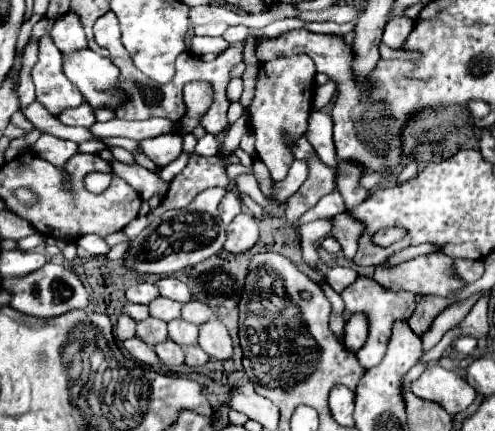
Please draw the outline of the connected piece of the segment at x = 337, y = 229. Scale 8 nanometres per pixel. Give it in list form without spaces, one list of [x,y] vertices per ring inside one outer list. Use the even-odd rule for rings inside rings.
[[[346,212],[333,218],[331,235],[341,243],[341,249],[343,249],[345,259],[349,259],[349,261],[353,259],[355,249],[357,249],[357,241],[359,241],[359,237],[361,237],[363,231],[365,231],[365,225],[353,219]]]

